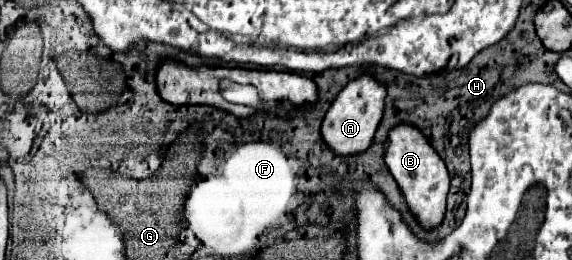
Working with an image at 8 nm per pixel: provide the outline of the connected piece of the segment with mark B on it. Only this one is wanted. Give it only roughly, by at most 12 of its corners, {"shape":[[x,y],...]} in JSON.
{"shape":[[394,125],[384,161],[424,229],[446,211],[450,177],[428,137]]}

